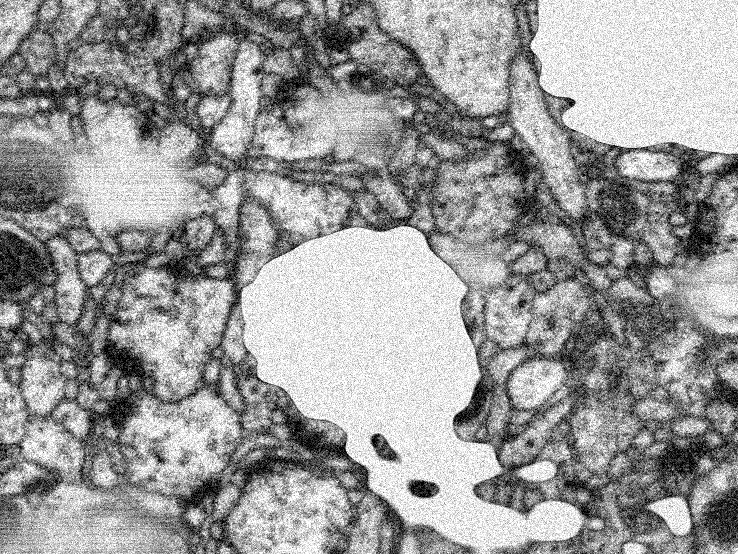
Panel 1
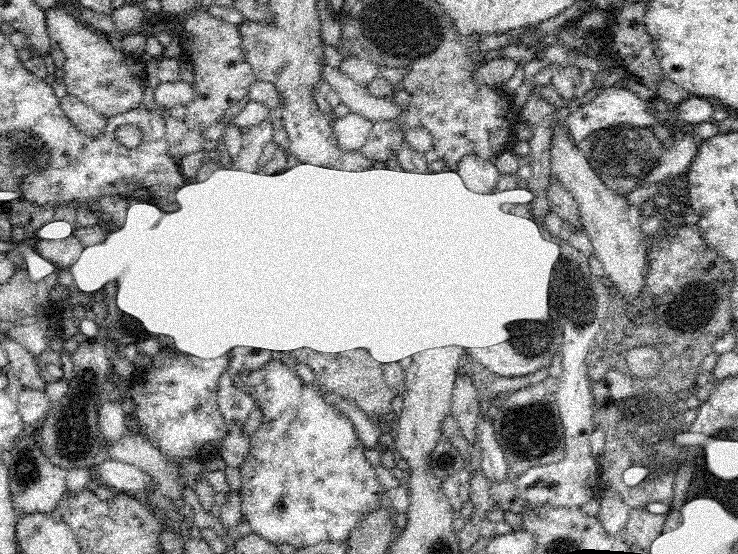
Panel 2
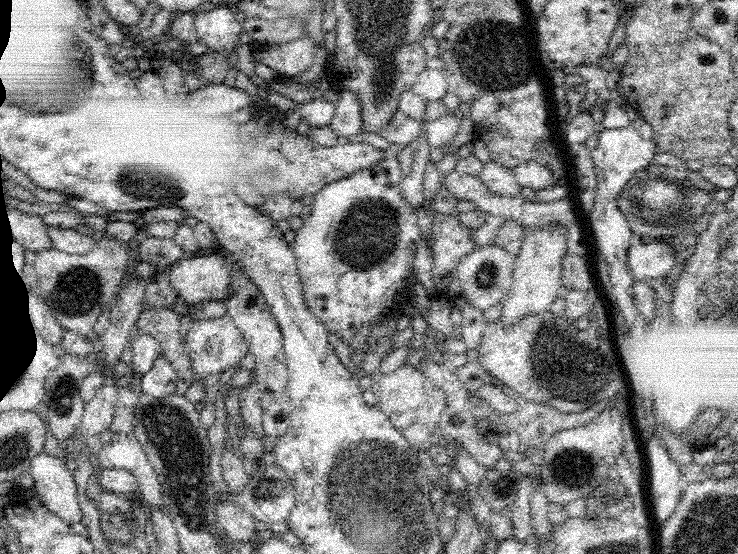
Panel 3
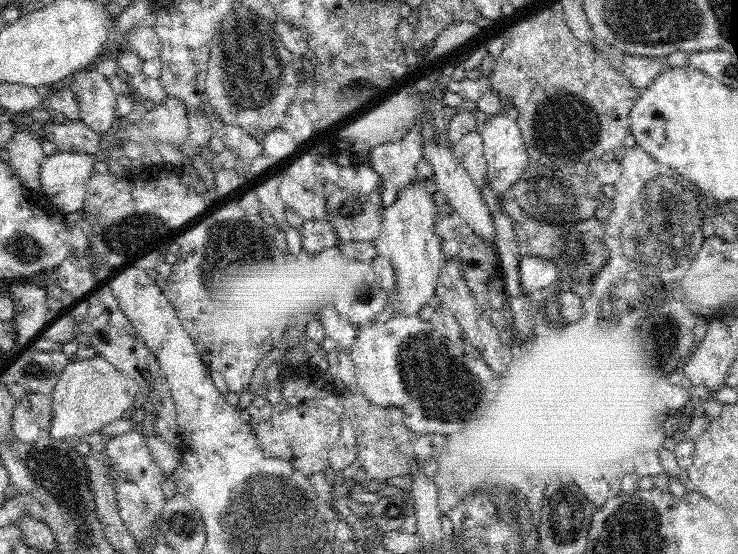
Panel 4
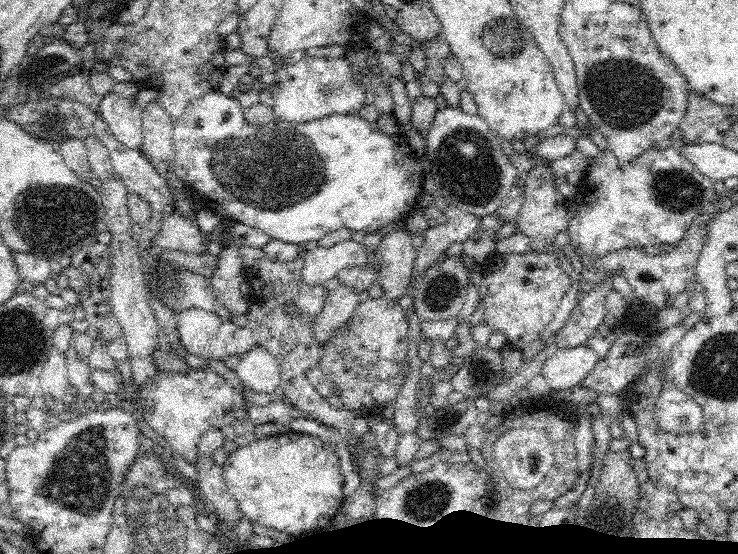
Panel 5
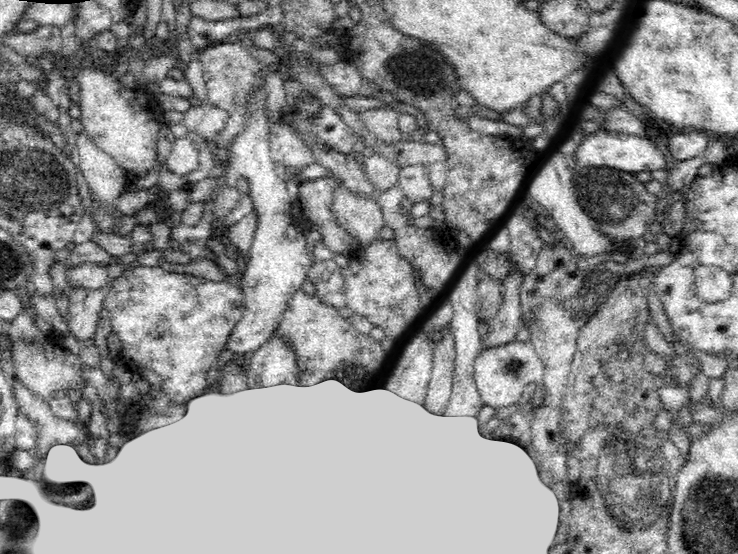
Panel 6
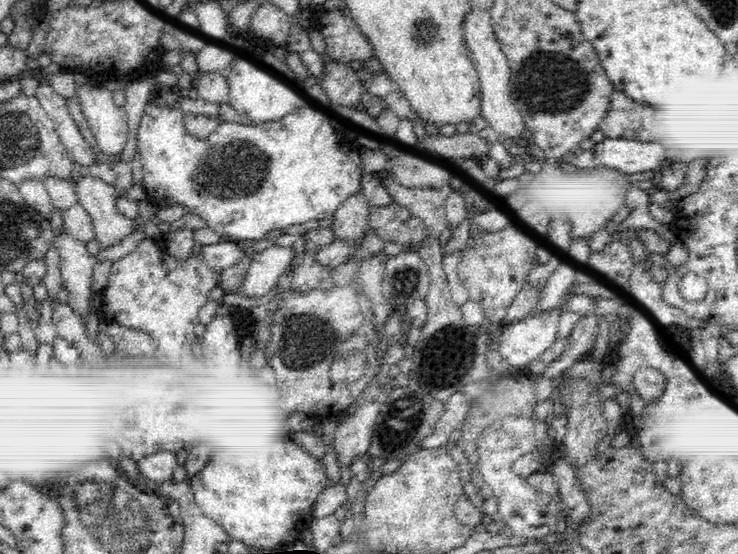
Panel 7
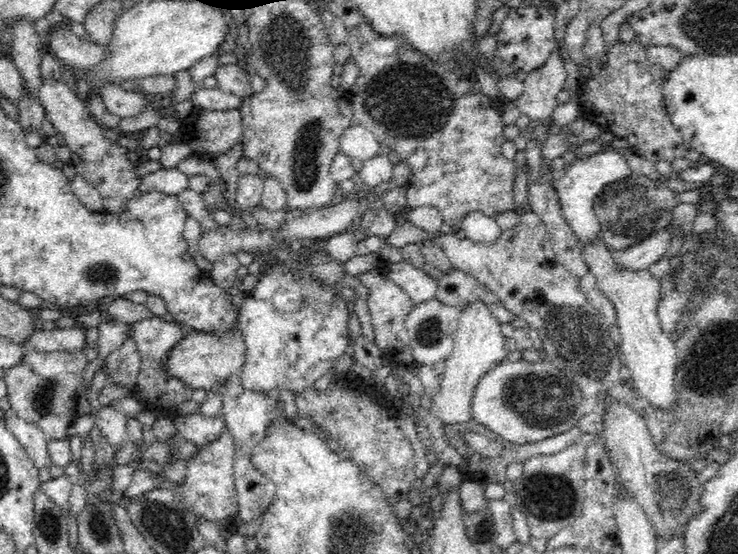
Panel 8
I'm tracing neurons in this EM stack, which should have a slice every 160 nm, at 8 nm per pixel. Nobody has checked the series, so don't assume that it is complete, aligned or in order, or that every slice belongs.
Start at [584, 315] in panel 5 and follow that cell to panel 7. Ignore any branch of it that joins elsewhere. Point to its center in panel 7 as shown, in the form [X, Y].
[558, 85]

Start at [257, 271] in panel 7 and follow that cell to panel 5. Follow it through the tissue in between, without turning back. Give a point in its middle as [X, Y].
[321, 264]

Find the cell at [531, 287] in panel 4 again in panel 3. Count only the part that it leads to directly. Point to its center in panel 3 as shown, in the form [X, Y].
[648, 259]

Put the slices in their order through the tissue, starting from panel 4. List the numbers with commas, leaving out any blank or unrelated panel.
4, 3, 8, 2, 6, 1, 7, 5

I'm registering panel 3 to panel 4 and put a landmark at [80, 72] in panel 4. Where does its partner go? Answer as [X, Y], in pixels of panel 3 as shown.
[212, 5]

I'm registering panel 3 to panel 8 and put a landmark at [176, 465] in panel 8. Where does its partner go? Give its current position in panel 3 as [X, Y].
[200, 385]

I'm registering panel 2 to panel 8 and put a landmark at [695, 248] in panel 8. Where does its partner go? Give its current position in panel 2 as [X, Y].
[683, 188]

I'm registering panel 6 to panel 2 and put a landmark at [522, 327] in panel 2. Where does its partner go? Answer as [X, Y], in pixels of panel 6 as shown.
[499, 357]

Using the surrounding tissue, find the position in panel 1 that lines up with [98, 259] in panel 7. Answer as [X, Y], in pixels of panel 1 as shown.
[119, 296]

